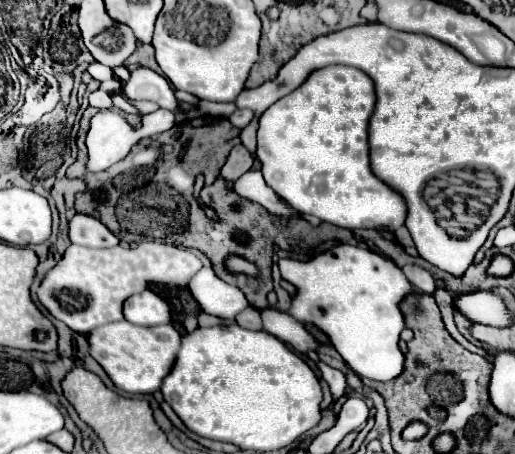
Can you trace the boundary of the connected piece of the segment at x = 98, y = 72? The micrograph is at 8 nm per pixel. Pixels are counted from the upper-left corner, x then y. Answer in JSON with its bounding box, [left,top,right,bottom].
[87,61,114,82]

